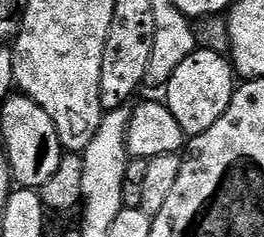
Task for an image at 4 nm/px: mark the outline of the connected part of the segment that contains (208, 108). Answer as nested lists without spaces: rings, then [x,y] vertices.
[[[196,48],[193,56],[185,59],[168,80],[165,104],[169,112],[173,112],[177,124],[181,124],[184,135],[194,136],[213,128],[213,124],[225,116],[225,108],[229,108],[229,100],[233,100],[236,89],[237,75],[230,57]]]

